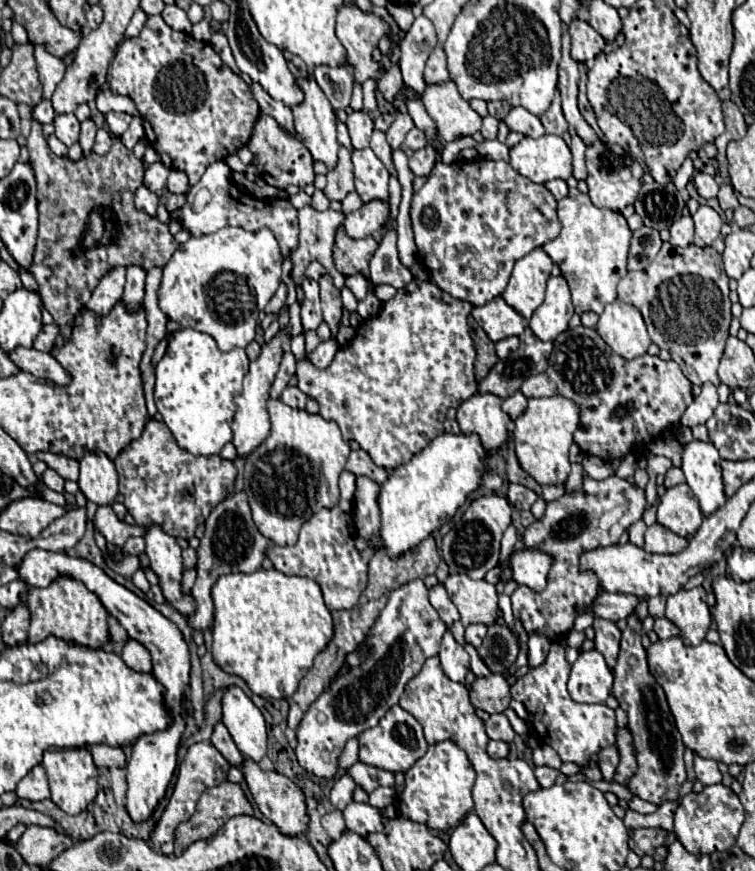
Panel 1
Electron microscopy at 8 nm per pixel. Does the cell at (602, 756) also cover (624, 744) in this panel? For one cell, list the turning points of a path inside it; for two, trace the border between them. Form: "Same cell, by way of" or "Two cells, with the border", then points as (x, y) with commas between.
Two cells, with the border (614, 781), (614, 776), (620, 761), (619, 752), (617, 751), (617, 747), (615, 747), (615, 744)

